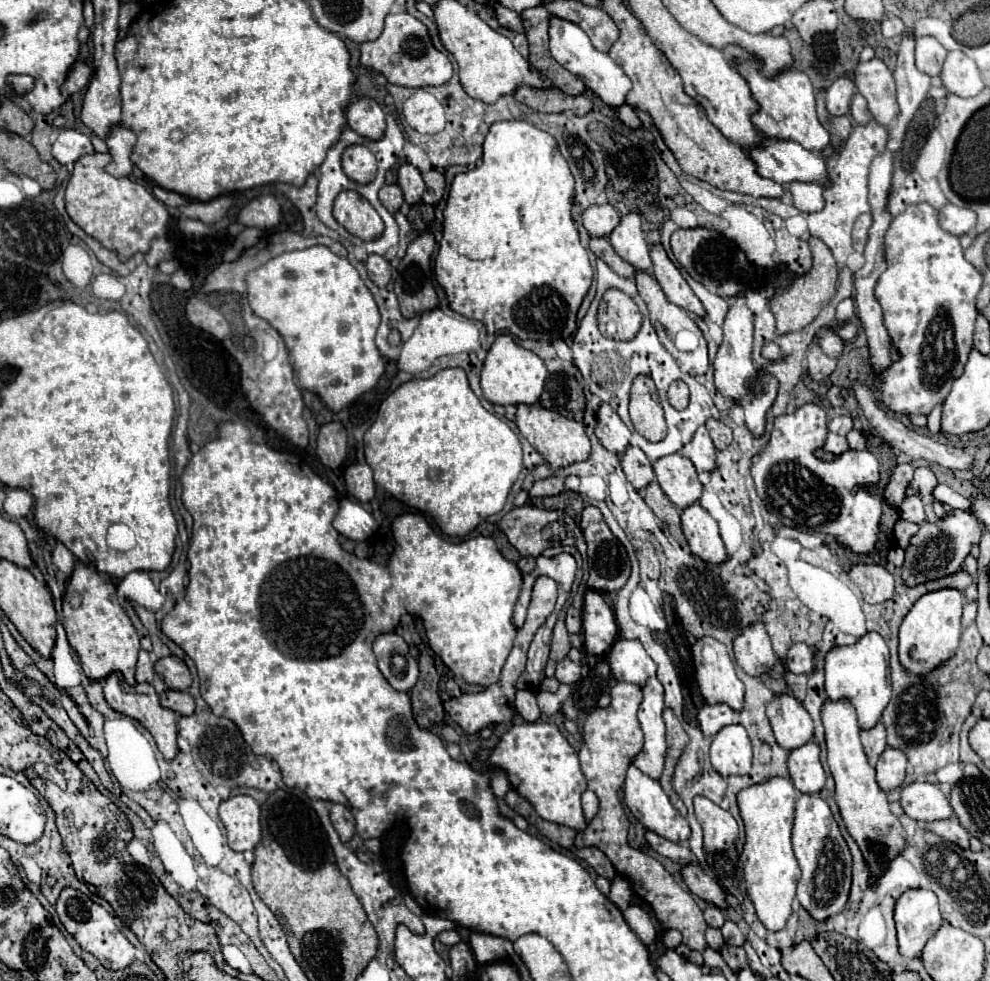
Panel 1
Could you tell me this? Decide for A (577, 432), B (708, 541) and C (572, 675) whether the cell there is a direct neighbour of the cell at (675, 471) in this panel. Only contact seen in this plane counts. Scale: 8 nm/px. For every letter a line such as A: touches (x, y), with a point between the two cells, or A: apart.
A: apart
B: touches (688, 504)
C: apart

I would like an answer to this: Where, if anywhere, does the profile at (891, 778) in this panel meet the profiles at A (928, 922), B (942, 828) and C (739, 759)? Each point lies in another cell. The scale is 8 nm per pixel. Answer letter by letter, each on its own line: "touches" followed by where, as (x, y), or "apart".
A: apart
B: apart
C: apart

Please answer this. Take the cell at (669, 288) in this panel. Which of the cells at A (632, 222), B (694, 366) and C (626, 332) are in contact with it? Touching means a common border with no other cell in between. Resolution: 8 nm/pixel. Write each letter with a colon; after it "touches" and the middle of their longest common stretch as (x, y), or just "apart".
A: touches (649, 257)
B: touches (667, 297)
C: apart

